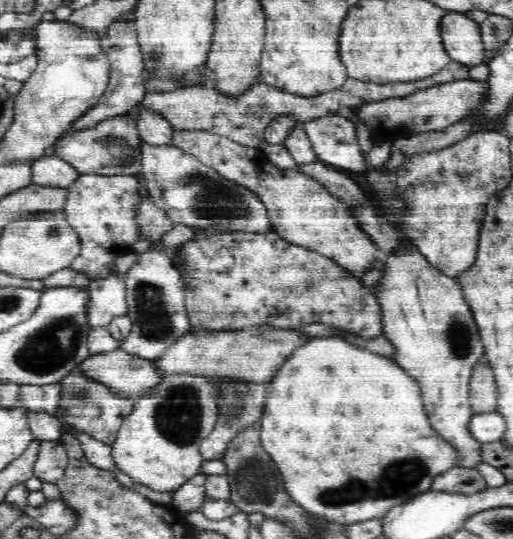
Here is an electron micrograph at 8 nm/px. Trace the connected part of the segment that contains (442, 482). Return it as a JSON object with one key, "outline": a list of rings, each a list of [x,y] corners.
{"outline":[[[458,466],[436,476],[431,487],[434,491],[461,493],[462,495],[480,493],[488,488],[486,479],[477,469],[462,469]]]}

